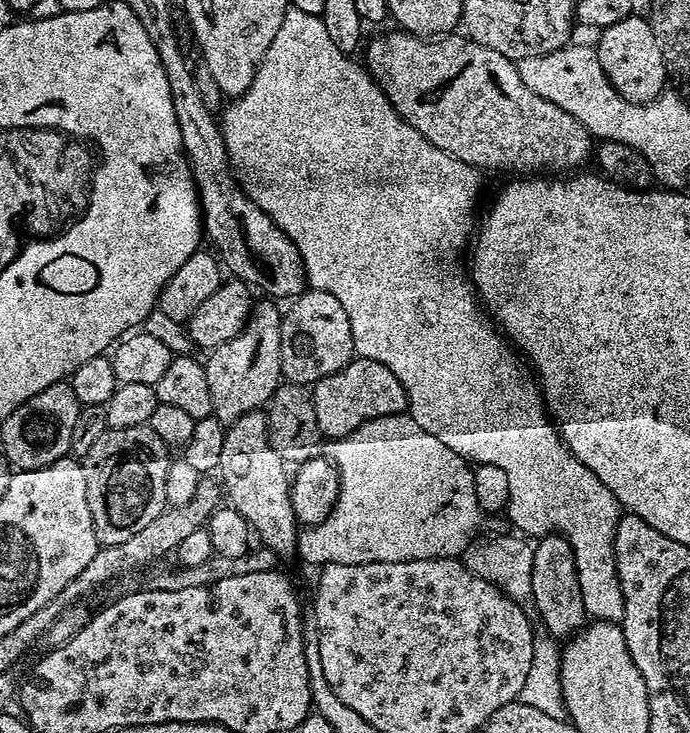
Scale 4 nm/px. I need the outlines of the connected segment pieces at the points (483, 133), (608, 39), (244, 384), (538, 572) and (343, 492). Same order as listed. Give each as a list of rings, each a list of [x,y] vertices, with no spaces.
[[[403,30],[395,31],[389,36],[376,36],[369,42],[366,67],[371,72],[372,79],[379,84],[381,90],[386,94],[386,98],[394,106],[394,110],[403,120],[410,122],[410,126],[414,126],[414,130],[418,130],[418,134],[422,134],[422,138],[426,138],[426,142],[438,146],[438,150],[481,170],[505,168],[508,172],[516,171],[512,172],[516,174],[544,174],[544,171],[552,172],[548,174],[568,174],[573,170],[583,169],[587,165],[584,163],[590,160],[594,152],[593,135],[574,114],[568,114],[566,110],[562,110],[562,106],[554,106],[554,102],[546,102],[546,98],[534,94],[534,90],[530,90],[530,86],[526,86],[526,82],[522,82],[522,74],[517,61],[498,54],[498,50],[490,50],[490,46],[482,46],[464,34],[459,34],[460,36],[445,34],[439,38],[421,38]]]
[[[639,14],[627,16],[622,22],[614,22],[614,26],[603,29],[599,33],[600,41],[594,44],[598,54],[598,62],[602,62],[602,70],[606,70],[606,78],[633,104],[646,104],[656,99],[665,91],[664,79],[669,79],[668,63],[664,60],[664,48],[654,34],[651,23]]]
[[[264,298],[252,309],[251,317],[244,329],[230,342],[211,349],[208,360],[203,361],[206,383],[210,385],[212,415],[225,424],[233,424],[242,414],[263,409],[282,383],[280,359],[282,358],[282,338],[280,337],[281,309],[276,309],[271,299]]]
[[[541,536],[534,544],[534,566],[531,575],[531,607],[536,608],[539,623],[546,626],[551,636],[571,638],[585,627],[586,613],[582,586],[578,582],[578,570],[574,562],[574,550],[564,536]]]
[[[407,414],[399,416],[383,416],[374,418],[358,430],[354,430],[349,436],[344,436],[341,440],[331,441],[327,445],[327,459],[335,464],[340,475],[340,493],[336,499],[336,504],[332,508],[332,514],[324,519],[320,524],[313,524],[305,527],[296,537],[296,551],[299,559],[304,559],[308,564],[323,566],[325,564],[369,564],[370,562],[410,562],[411,560],[433,560],[434,558],[456,558],[466,550],[467,546],[477,535],[476,527],[480,524],[482,513],[474,492],[474,472],[473,465],[464,460],[450,446],[438,442],[434,434],[426,434],[418,422],[414,422]]]

